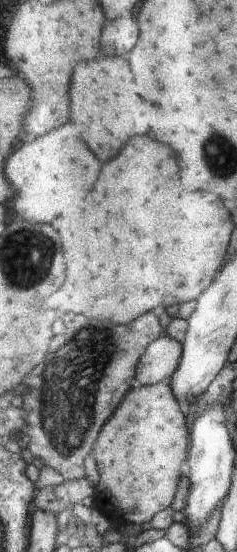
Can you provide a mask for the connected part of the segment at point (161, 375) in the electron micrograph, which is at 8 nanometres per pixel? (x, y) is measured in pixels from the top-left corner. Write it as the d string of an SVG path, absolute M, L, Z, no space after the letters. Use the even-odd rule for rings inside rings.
M160 338L156 342L149 346L140 364L138 376L143 384L159 384L165 378L173 378L183 358L183 342L175 338Z

